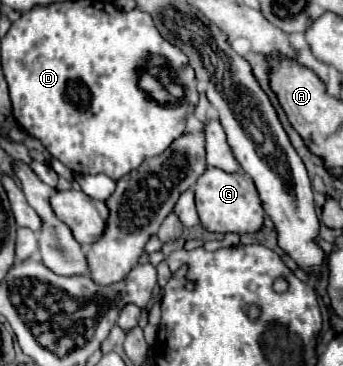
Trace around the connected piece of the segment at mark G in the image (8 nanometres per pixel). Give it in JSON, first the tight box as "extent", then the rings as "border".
{"extent":[193,168,263,234],"border":[[[219,168],[205,170],[203,176],[193,186],[195,192],[195,204],[201,218],[201,224],[209,232],[235,232],[235,234],[251,234],[257,232],[263,226],[263,210],[257,196],[257,188],[253,186],[253,180],[247,178],[243,172],[227,174]]]}

